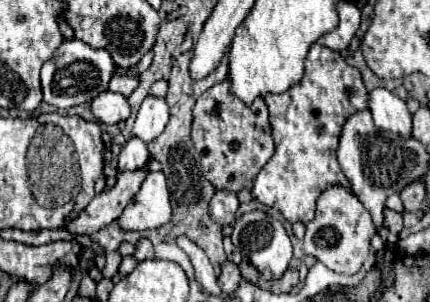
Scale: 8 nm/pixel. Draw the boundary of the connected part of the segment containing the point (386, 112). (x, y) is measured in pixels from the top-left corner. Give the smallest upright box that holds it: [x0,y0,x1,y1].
[369,88,413,138]

